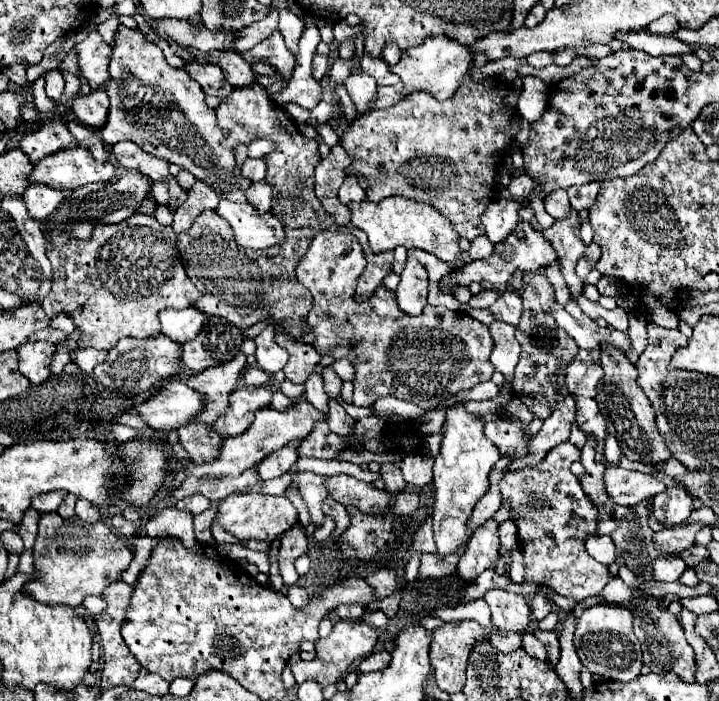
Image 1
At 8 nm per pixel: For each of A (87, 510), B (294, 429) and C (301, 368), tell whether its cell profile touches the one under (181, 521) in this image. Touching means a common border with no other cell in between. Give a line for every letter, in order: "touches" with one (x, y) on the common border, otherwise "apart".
A: apart
B: apart
C: apart

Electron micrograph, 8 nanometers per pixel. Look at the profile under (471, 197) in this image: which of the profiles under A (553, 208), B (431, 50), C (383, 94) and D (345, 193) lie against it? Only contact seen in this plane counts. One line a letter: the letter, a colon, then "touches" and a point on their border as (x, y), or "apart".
A: apart
B: touches (435, 97)
C: touches (390, 106)
D: touches (359, 184)

